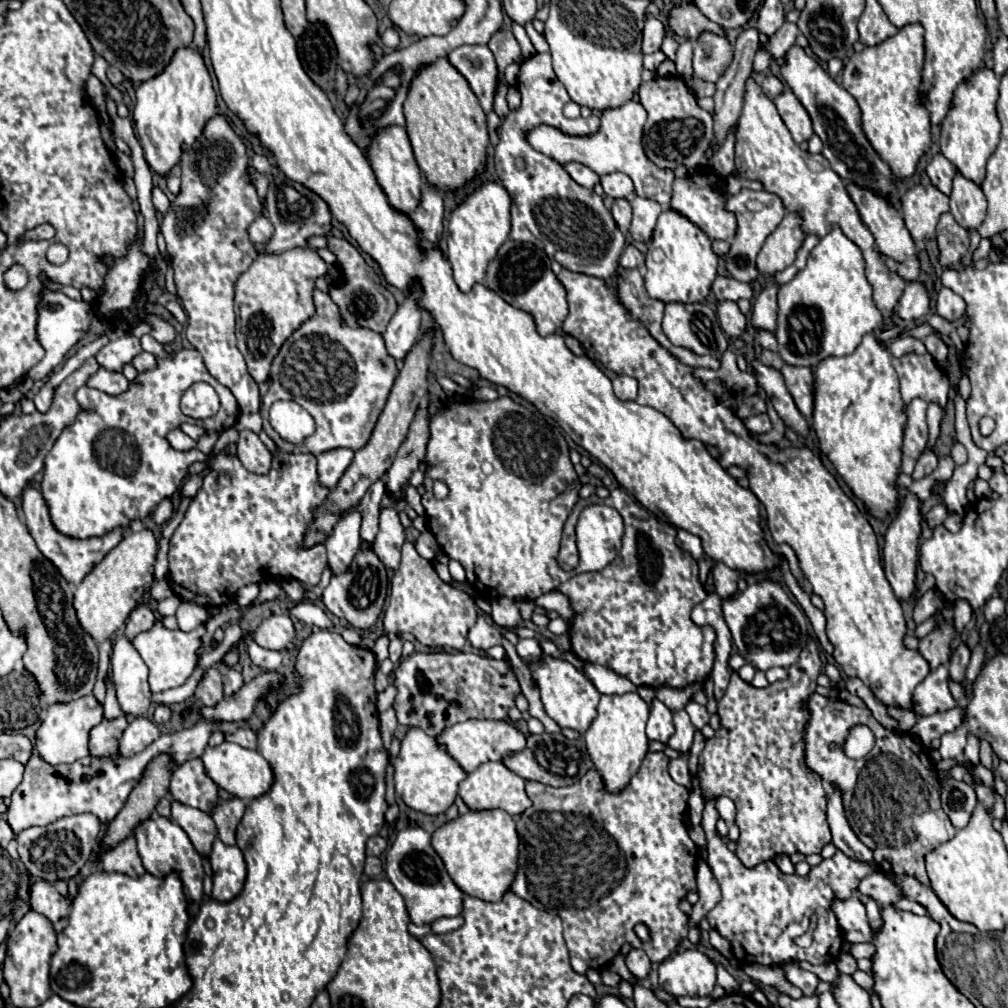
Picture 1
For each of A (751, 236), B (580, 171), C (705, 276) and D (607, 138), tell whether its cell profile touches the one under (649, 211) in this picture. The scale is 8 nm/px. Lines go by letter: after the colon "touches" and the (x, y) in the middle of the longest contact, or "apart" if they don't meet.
A: apart
B: apart
C: touches (654, 227)
D: touches (650, 199)

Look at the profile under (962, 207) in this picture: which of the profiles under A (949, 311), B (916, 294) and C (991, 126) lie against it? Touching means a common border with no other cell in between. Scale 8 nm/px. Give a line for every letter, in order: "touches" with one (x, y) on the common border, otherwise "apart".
A: apart
B: apart
C: touches (968, 178)

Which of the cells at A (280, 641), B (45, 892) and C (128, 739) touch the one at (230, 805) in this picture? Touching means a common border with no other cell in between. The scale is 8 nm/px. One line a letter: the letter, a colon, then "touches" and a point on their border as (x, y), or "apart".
A: apart
B: apart
C: apart

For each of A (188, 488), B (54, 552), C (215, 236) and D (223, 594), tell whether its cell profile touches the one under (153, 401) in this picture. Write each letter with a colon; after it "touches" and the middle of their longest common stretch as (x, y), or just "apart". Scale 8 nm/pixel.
A: touches (182, 483)
B: touches (68, 535)
C: touches (215, 377)
D: touches (194, 462)

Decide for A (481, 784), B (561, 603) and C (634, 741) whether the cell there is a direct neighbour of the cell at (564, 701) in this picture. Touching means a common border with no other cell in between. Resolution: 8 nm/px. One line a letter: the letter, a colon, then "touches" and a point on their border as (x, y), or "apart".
A: apart
B: apart
C: touches (595, 715)

